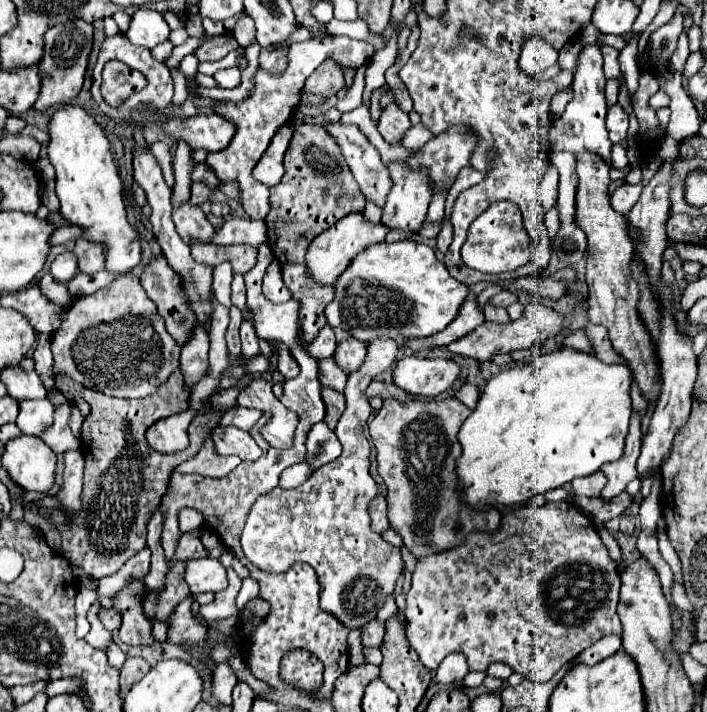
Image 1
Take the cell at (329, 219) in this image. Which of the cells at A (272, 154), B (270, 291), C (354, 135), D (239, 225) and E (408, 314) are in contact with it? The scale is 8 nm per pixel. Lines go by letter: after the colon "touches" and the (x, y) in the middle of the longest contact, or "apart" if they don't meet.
A: touches (282, 160)
B: touches (282, 277)
C: touches (347, 166)
D: touches (266, 230)
E: touches (328, 304)

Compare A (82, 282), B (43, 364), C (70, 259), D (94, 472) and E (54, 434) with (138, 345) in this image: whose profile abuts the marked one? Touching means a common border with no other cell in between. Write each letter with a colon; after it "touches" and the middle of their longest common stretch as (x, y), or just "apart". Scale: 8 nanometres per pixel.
A: touches (100, 288)
B: touches (52, 355)
C: apart
D: touches (112, 396)
E: apart

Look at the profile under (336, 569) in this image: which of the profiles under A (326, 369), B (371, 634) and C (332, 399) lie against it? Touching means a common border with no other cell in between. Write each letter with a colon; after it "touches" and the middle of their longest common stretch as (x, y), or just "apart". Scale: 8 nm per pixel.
A: touches (345, 383)
B: touches (367, 621)
C: touches (343, 411)

